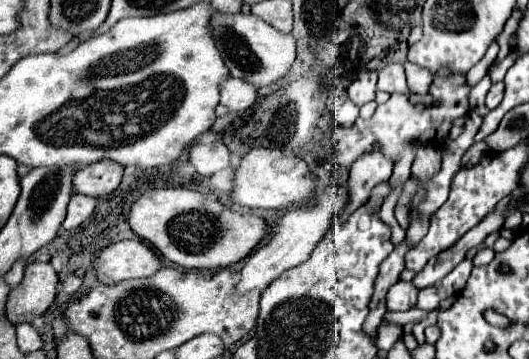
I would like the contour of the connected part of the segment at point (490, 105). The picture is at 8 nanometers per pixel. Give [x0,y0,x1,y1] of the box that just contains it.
[485,83,505,111]

